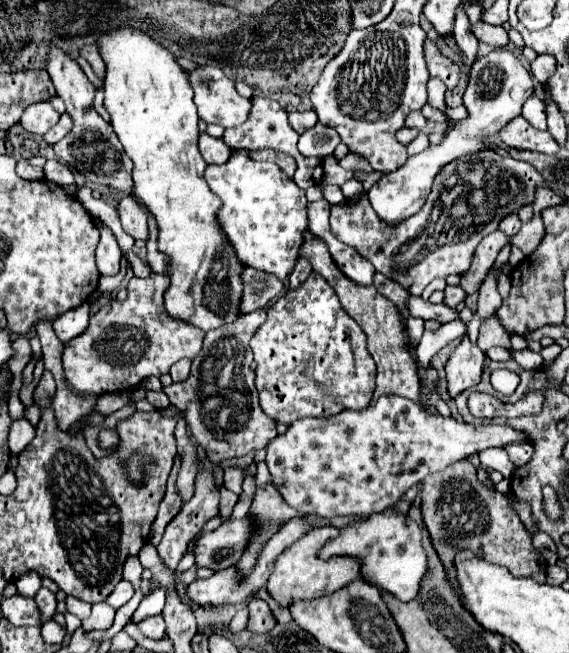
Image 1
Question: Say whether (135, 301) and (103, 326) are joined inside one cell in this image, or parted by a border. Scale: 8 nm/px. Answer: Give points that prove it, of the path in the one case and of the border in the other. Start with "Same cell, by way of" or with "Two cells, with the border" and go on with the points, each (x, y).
Same cell, by way of (118, 317)

